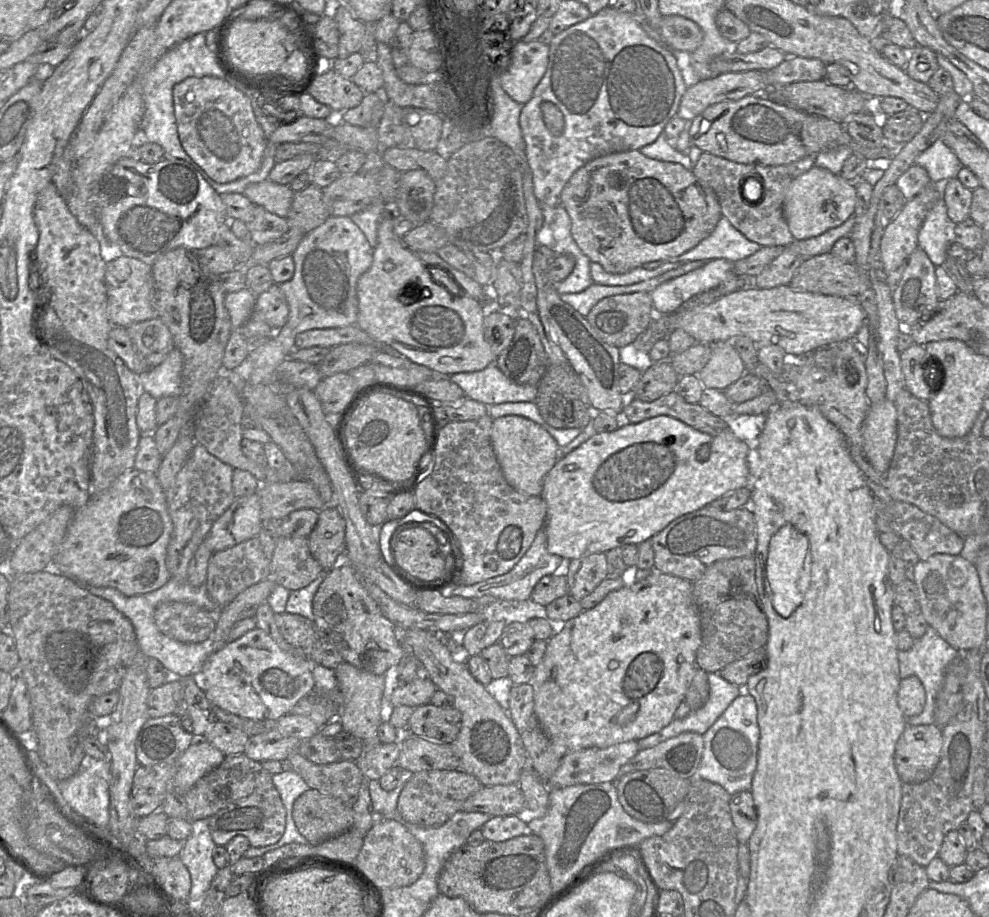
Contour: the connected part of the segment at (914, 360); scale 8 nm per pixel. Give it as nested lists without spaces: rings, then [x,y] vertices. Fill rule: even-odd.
[[[913,343],[900,353],[901,368],[905,380],[905,388],[916,398],[929,401],[939,391],[937,384],[932,384],[926,368],[926,350],[924,346]]]

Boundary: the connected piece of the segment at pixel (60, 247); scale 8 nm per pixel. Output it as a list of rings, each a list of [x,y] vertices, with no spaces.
[[[50,182],[37,196],[33,218],[39,237],[33,254],[30,279],[38,282],[37,295],[44,304],[40,328],[43,351],[67,365],[82,381],[92,403],[94,417],[93,459],[91,462],[90,496],[100,493],[124,472],[134,469],[138,445],[143,434],[137,422],[137,376],[109,348],[108,335],[112,328],[107,316],[107,290],[105,285],[106,262],[100,254],[100,243],[86,228],[79,224]]]

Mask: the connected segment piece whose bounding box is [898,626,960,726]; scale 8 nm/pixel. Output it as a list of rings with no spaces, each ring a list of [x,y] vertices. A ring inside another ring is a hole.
[[[931,626],[927,628],[926,633],[921,638],[915,640],[914,645],[909,650],[898,650],[900,679],[909,676],[917,676],[923,684],[926,693],[926,702],[923,711],[919,715],[907,718],[906,726],[918,726],[934,723],[935,700],[942,686],[945,670],[959,654],[960,652],[946,642]]]

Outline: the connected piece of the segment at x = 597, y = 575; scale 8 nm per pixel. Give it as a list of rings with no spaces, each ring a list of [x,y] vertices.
[[[595,553],[587,557],[570,560],[567,573],[568,594],[577,601],[591,594],[607,578],[607,558],[605,553]]]

